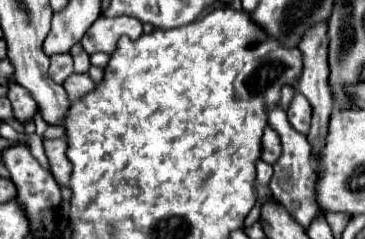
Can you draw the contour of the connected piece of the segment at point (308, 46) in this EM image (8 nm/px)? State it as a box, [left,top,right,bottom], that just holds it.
[298,23,334,147]

